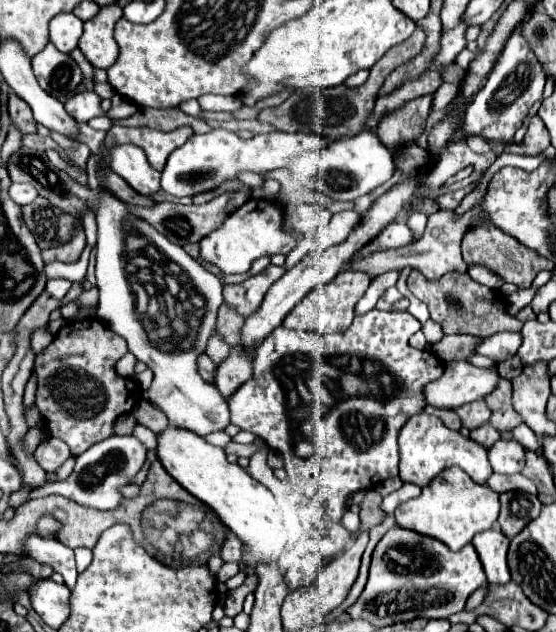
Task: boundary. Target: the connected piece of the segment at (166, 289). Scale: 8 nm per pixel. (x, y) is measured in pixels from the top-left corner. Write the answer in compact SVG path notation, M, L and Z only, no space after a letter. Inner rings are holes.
M103 190L103 198L101 198L101 204L99 204L99 208L97 208L95 218L97 218L97 246L95 246L95 248L97 248L97 288L99 288L99 310L97 310L97 316L99 316L113 332L117 332L119 336L123 336L123 338L127 340L129 352L135 354L137 360L145 362L147 368L153 370L155 378L153 378L151 388L145 392L145 396L147 396L155 406L159 406L159 408L167 414L171 426L187 428L187 430L191 430L191 432L195 432L195 434L199 434L199 436L207 436L207 434L211 434L211 432L223 430L223 428L229 424L227 400L225 400L223 396L219 396L219 390L215 390L213 384L205 382L205 380L199 376L199 370L197 370L197 360L199 360L201 354L205 354L207 340L215 334L217 310L219 310L219 306L223 304L223 294L221 294L223 284L221 284L221 280L219 280L215 274L207 272L201 264L197 264L181 246L169 242L167 238L163 238L163 234L159 234L157 230L153 230L153 226L149 226L149 224L143 222L141 218L129 214L127 208L125 208L125 204L119 202L113 194L109 194L109 192L105 192L105 190Z

